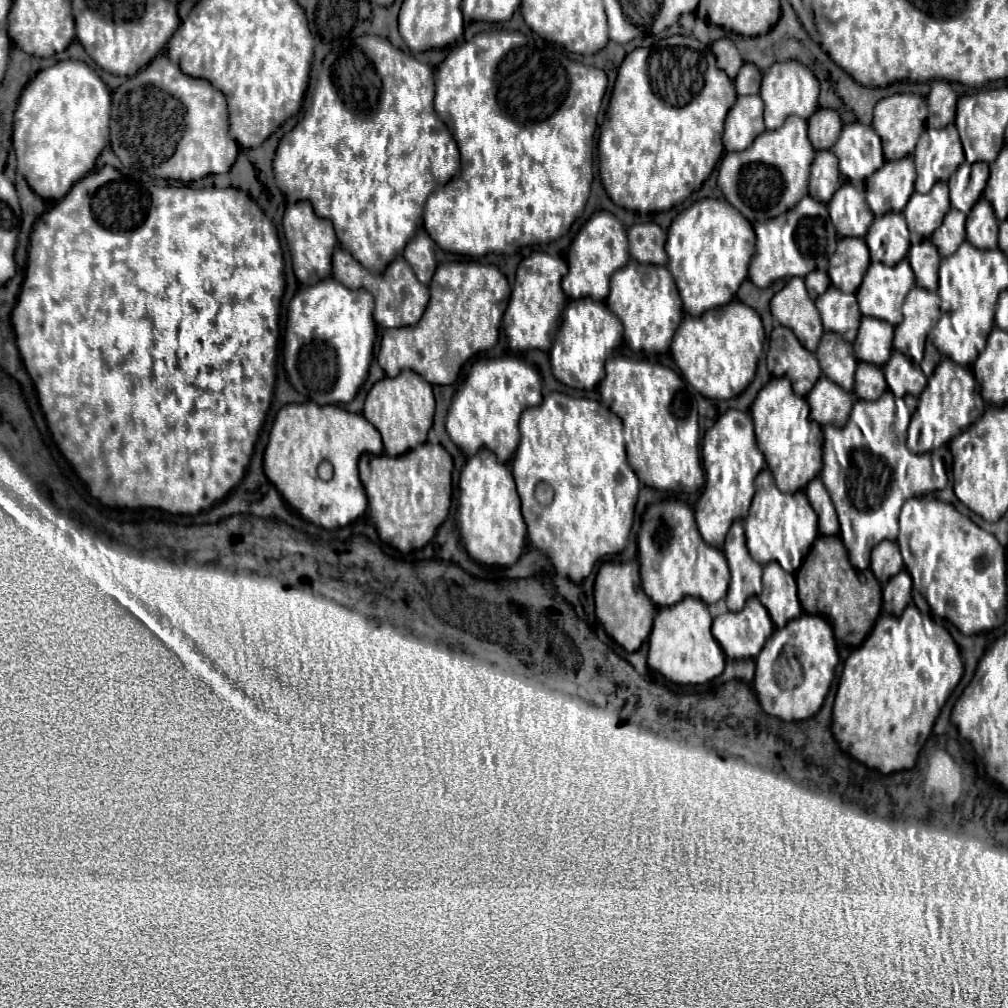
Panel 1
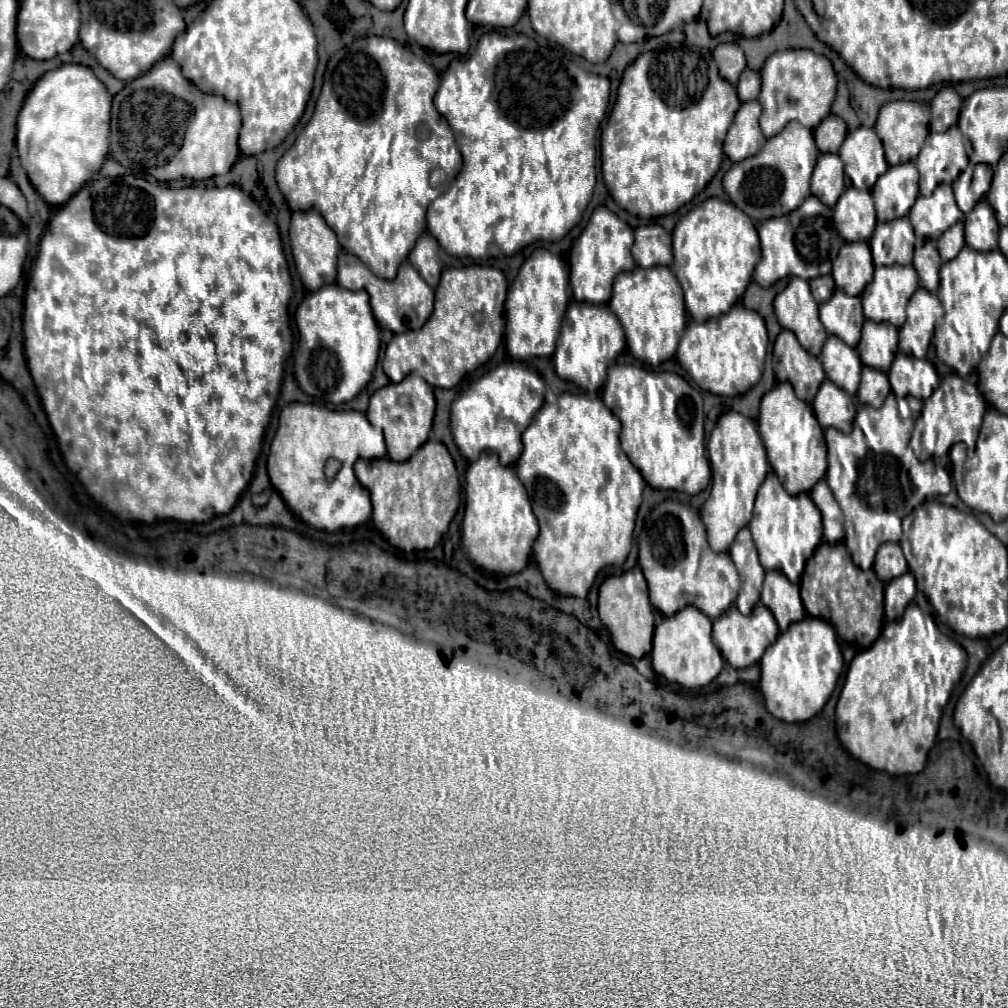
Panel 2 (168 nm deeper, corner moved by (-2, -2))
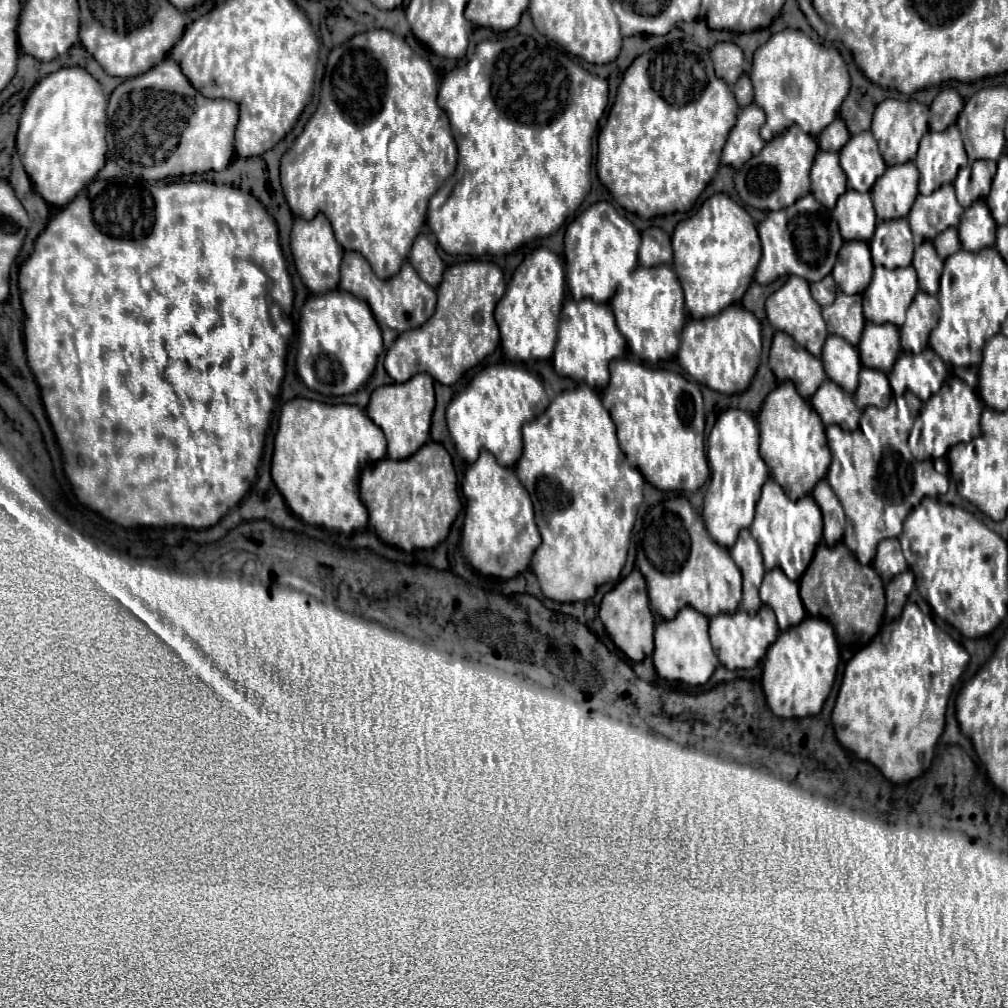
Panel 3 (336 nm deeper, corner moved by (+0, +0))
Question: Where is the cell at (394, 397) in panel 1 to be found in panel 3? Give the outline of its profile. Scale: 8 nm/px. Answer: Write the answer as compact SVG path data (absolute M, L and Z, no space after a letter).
M418 373L406 383L392 383L374 389L370 403L366 407L368 417L384 431L388 441L388 457L394 460L414 455L428 441L432 411L434 411L434 379L426 373Z

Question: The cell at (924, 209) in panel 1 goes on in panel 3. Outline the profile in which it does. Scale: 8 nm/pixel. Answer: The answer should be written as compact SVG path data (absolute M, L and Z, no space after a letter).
M942 185L942 189L934 191L932 195L918 195L910 213L910 229L916 237L932 241L942 229L956 227L964 207L956 201L954 187Z

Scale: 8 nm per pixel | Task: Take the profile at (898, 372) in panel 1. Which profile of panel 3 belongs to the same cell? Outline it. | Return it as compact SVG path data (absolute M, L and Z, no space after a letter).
M928 347L920 355L904 353L900 355L890 373L888 381L895 396L907 390L916 393L922 401L934 395L946 379L946 365Z

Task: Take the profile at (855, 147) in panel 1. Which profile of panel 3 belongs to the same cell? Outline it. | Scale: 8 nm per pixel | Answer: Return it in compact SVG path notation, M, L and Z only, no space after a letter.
M870 131L852 135L840 151L840 165L848 177L848 187L870 191L874 181L886 171L886 163L878 153L878 143Z

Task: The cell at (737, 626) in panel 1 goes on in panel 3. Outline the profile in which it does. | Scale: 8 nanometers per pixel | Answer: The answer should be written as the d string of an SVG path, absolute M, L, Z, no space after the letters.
M766 605L750 617L746 611L738 609L734 613L720 613L718 617L710 617L710 641L714 651L718 651L718 659L726 669L750 669L762 661L766 649L778 637L778 623L774 611Z

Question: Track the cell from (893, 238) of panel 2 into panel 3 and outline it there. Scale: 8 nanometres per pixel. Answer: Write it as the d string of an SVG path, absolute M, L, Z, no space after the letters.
M890 219L878 223L878 229L870 241L873 265L896 269L910 265L914 245L906 219Z

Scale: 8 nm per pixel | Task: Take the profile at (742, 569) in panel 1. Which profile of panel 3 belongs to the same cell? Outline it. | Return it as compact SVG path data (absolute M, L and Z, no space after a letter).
M742 529L742 533L738 535L738 541L734 543L734 547L730 547L730 555L734 563L740 567L742 579L744 579L744 595L742 595L740 609L754 615L762 605L758 597L758 589L764 577L764 565L762 565L758 543L754 541L748 529Z

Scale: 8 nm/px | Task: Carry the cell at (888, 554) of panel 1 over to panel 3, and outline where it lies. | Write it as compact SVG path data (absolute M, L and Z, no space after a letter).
M884 539L878 545L878 553L876 553L874 561L872 561L872 567L876 569L876 573L884 581L890 581L894 575L898 575L898 573L908 569L898 539Z

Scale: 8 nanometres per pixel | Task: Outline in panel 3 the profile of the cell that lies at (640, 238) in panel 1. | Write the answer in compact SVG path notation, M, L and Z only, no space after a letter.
M660 227L644 229L638 261L640 265L668 265L672 261L670 235Z

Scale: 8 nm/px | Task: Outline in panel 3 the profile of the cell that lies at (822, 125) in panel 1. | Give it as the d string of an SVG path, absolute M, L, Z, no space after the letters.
M836 117L820 135L818 135L818 145L822 151L840 151L842 145L850 139L850 133L846 129L846 123Z

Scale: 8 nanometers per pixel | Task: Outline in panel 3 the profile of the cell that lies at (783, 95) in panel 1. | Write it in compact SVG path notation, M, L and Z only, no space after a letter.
M794 29L772 35L768 43L756 49L750 79L754 85L754 103L766 113L766 125L760 129L764 141L774 139L794 123L800 125L804 133L818 137L818 133L836 119L850 89L848 69L840 53L816 45L808 35Z

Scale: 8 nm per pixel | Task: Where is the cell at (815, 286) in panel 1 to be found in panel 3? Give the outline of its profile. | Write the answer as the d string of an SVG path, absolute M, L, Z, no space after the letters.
M826 275L822 281L810 283L810 291L812 291L812 297L818 301L818 305L826 307L826 305L830 305L834 301L836 283L834 283L832 275Z

